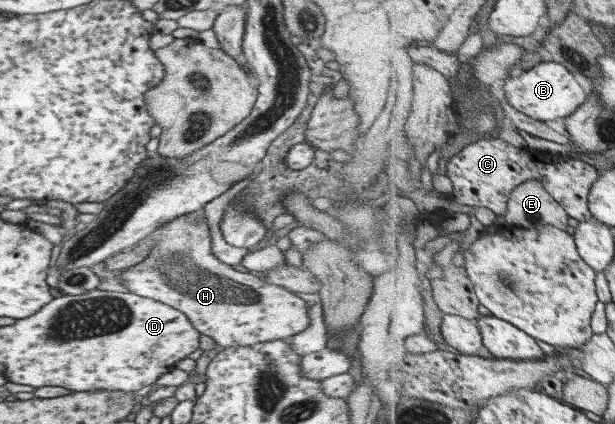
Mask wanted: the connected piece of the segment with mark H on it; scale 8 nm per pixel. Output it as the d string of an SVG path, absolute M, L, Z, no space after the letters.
M203 211L177 216L145 237L141 242L152 240L155 246L143 261L123 269L122 285L129 293L165 303L182 312L193 328L211 337L217 347L287 339L309 326L307 306L295 293L263 282L255 272L234 270L211 255Z

